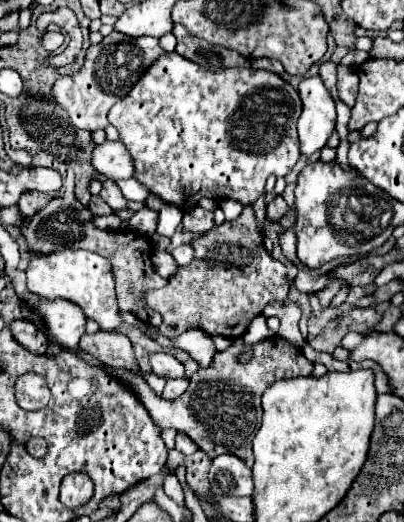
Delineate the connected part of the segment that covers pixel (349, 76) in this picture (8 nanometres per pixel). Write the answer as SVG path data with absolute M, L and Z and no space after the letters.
M338 66L338 96L346 106L354 106L358 94L358 76L350 66Z

